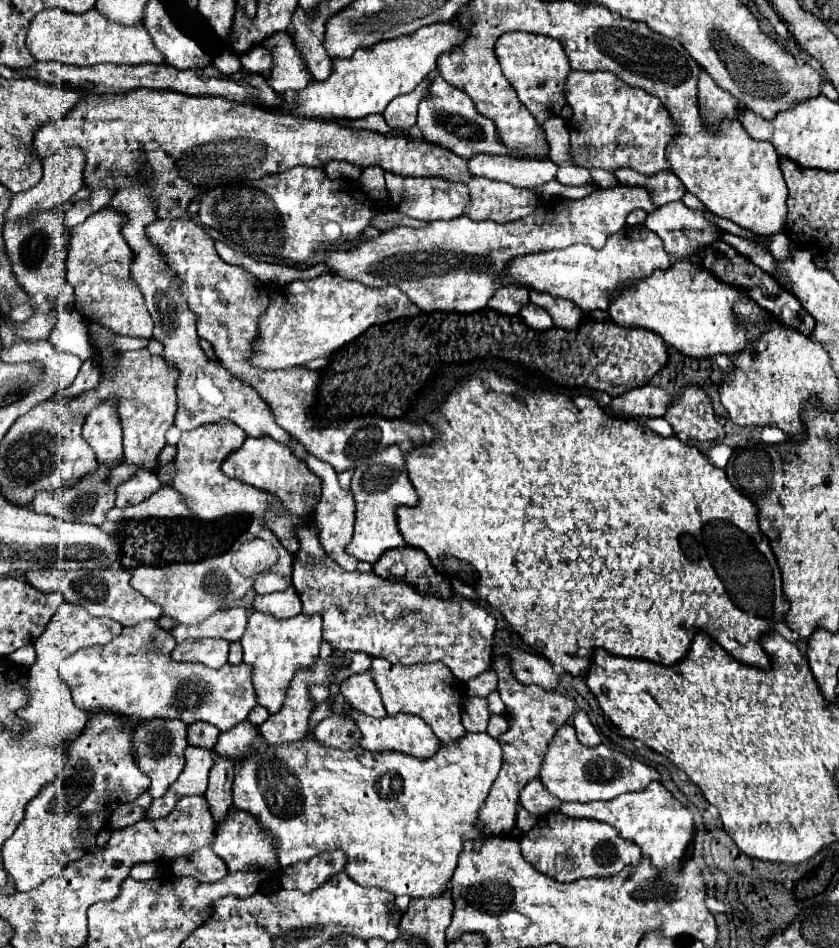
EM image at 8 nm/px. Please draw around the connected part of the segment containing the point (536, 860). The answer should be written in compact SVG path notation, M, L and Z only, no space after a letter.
M559 810L539 816L537 826L519 838L523 858L533 864L545 876L559 882L575 882L579 878L619 874L627 864L637 864L641 860L641 850L635 842L629 842L617 834L617 830L599 820L569 818Z

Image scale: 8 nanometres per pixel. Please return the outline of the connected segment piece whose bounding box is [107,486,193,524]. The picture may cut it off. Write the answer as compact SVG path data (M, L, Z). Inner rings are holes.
M163 486L157 490L151 498L143 500L137 506L129 508L113 508L107 512L107 520L121 522L121 520L143 520L143 518L179 518L179 516L193 516L189 510L185 496L177 494L169 486Z

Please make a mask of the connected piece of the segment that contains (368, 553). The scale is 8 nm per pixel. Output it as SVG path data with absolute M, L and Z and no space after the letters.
M387 446L381 454L357 466L353 474L351 492L357 502L357 514L355 514L357 518L355 518L355 534L353 534L351 544L347 546L347 552L359 560L373 564L381 558L383 552L405 546L405 540L397 526L397 508L415 506L419 500L405 470L407 452L409 450L401 446Z

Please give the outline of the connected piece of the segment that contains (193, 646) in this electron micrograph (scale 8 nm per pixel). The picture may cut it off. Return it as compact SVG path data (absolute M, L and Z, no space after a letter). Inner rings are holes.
M205 638L205 640L185 640L175 646L173 658L177 662L201 662L211 668L221 668L227 664L229 642Z

